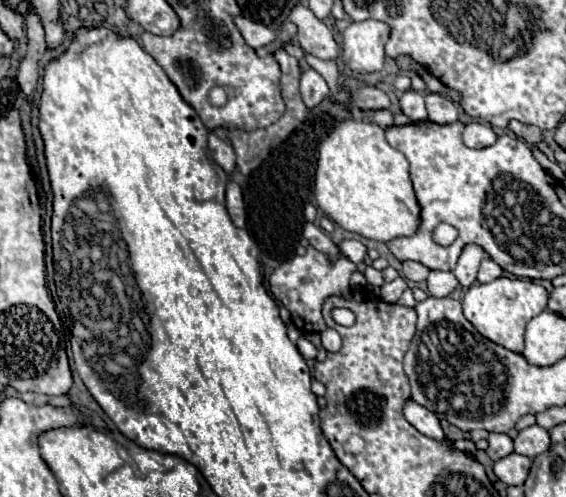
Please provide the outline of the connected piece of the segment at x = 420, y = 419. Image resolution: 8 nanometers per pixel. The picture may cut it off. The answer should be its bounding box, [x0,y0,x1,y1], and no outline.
[404,400,446,442]

